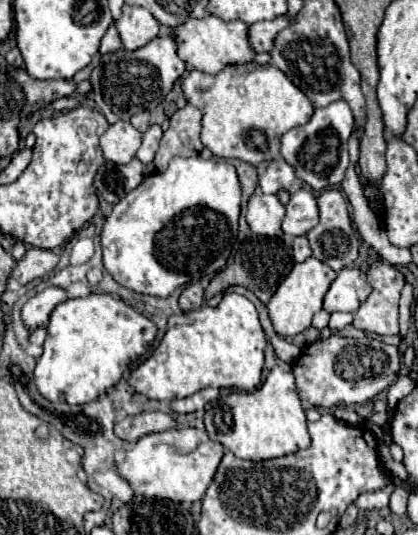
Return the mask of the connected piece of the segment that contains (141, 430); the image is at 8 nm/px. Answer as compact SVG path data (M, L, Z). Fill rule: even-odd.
M149 411L149 413L139 413L139 415L125 417L123 421L119 421L115 425L115 435L127 443L135 443L149 433L161 433L169 429L181 429L181 427L185 425L173 419L169 413Z

